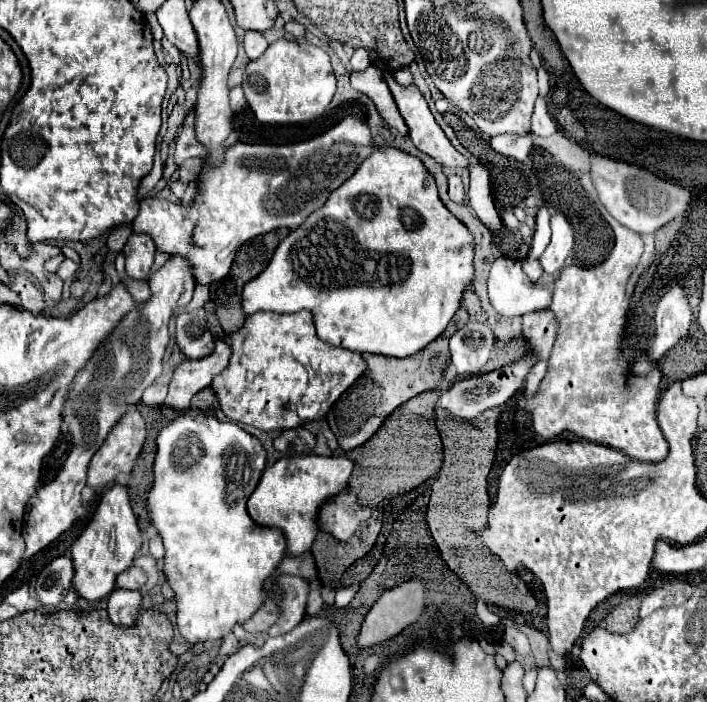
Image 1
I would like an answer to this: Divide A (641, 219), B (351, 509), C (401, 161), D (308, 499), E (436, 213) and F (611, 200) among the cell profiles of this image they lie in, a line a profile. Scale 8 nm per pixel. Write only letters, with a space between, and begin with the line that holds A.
A F
B
C E
D

